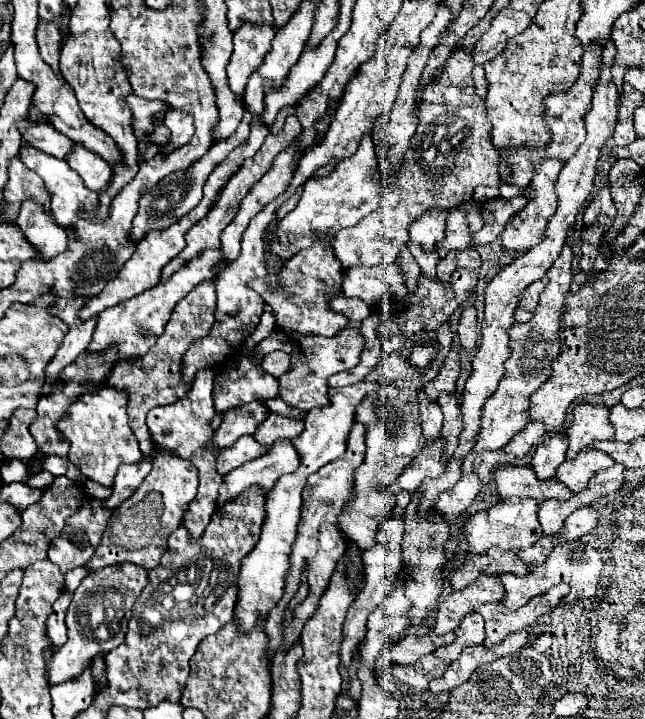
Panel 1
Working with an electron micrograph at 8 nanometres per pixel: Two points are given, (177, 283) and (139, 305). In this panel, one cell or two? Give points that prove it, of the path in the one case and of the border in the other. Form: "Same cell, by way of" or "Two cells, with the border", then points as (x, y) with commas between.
Same cell, by way of (160, 299)

